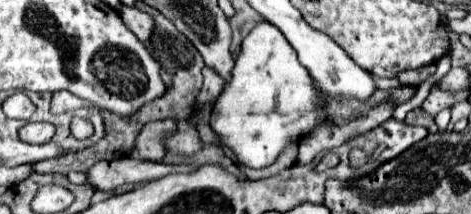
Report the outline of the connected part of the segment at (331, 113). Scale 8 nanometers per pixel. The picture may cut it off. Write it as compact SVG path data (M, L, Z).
M269 22L257 24L241 44L241 52L231 70L231 80L225 84L209 116L209 126L217 134L217 144L227 146L239 166L265 168L291 144L303 142L317 126L345 126L363 114L383 104L405 104L417 94L417 86L403 84L399 88L375 90L367 100L335 96L325 104L317 104L317 90L309 70L297 60L297 52L285 40L281 30Z

